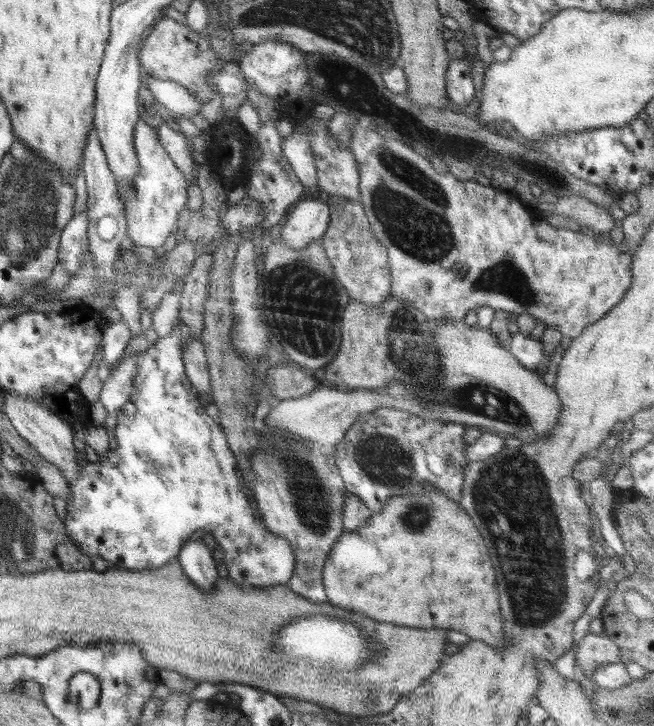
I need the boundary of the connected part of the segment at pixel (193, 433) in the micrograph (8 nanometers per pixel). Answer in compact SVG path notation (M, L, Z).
M182 322L174 325L174 328L168 335L158 338L157 343L148 347L144 352L138 354L138 372L136 372L135 392L131 394L128 402L124 404L122 410L116 415L117 425L115 426L115 434L117 441L113 442L113 447L106 452L105 456L96 462L87 462L82 466L82 472L78 476L78 480L68 482L71 498L67 503L67 515L64 522L64 530L70 537L72 543L76 544L81 554L93 557L97 556L106 561L110 561L120 570L128 571L150 571L160 569L163 565L175 561L175 555L178 550L186 543L186 539L196 532L209 533L214 536L214 540L218 542L218 546L222 548L224 555L224 564L228 569L228 577L232 578L236 584L244 584L254 588L263 588L264 586L274 586L274 584L288 585L292 572L296 570L295 552L290 546L288 539L282 536L274 535L263 522L261 514L255 505L255 496L253 490L249 490L244 483L245 478L240 472L240 467L236 463L236 457L232 453L232 449L228 447L228 439L226 439L221 425L215 423L214 420L206 413L206 405L202 403L202 398L197 390L192 386L185 373L184 361L182 360L182 352L184 342L188 342L193 338L190 329Z

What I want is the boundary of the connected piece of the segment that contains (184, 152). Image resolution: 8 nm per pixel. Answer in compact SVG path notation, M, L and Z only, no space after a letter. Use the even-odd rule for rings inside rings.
M166 123L159 126L157 135L160 145L165 149L173 163L176 164L178 170L184 174L187 184L192 184L194 182L192 168L194 168L196 155L191 150L190 141L182 132L173 130Z

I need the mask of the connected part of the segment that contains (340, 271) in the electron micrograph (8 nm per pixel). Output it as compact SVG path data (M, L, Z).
M358 200L339 201L338 204L330 205L330 222L320 243L349 299L374 305L391 295L391 270L387 250L374 236L365 210Z

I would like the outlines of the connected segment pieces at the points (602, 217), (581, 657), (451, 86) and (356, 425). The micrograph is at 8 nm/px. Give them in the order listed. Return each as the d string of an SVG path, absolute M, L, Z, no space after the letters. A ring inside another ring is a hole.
M568 195L559 198L556 206L558 215L566 216L572 223L578 222L598 233L606 234L616 225L608 209L584 197Z
M589 633L577 642L575 666L584 671L586 678L592 679L596 668L622 660L620 653L618 645L605 633Z
M465 56L456 59L452 59L448 64L449 70L446 74L447 95L449 100L452 100L458 108L464 108L474 101L476 90Z
M377 408L357 415L344 438L336 444L334 460L348 494L356 496L374 513L382 511L387 501L396 496L409 496L421 492L422 483L428 481L449 500L460 500L464 483L464 469L468 460L464 456L468 442L462 442L462 424L422 420L408 410ZM432 458L440 458L440 466L432 470Z

